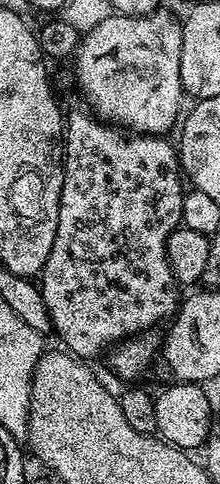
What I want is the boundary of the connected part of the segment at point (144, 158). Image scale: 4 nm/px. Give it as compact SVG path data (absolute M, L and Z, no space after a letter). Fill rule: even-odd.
M81 109L74 110L69 117L68 114L66 117L66 132L62 138L64 182L58 207L58 231L54 235L54 247L50 247L50 255L44 264L44 271L39 274L38 284L40 294L44 296L44 302L50 311L55 336L58 335L64 340L63 348L74 357L92 359L88 357L96 357L99 353L107 354L113 347L152 331L155 325L162 324L163 326L175 314L182 300L182 293L179 293L181 290L178 288L176 276L172 274L172 268L168 262L168 240L173 231L181 228L182 225L182 199L186 192L186 185L182 180L177 146L173 142L171 145L167 136L134 133L121 129Z

